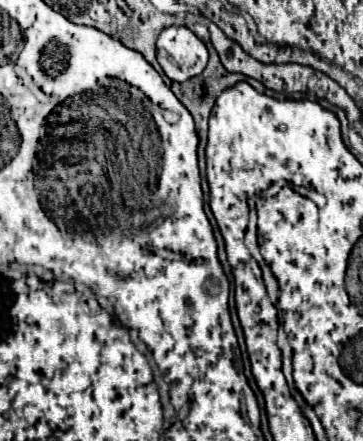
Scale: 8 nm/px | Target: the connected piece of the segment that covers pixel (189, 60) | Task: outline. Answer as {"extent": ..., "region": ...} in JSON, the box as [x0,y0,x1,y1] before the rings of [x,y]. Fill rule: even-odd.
{"extent":[156,27,208,81],"region":[[[166,27],[156,43],[156,59],[172,81],[180,81],[180,75],[202,73],[208,49],[188,27]]]}

